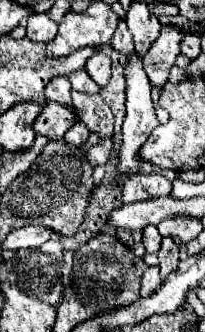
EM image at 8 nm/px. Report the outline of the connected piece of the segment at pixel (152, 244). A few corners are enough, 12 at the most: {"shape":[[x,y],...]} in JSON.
{"shape":[[156,225],[142,229],[142,243],[148,253],[160,249]]}

